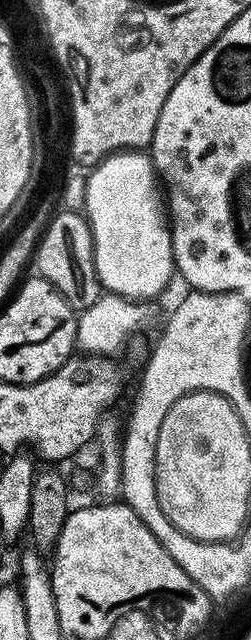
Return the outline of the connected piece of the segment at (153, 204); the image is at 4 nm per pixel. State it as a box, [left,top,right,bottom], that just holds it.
[83,149,174,299]

